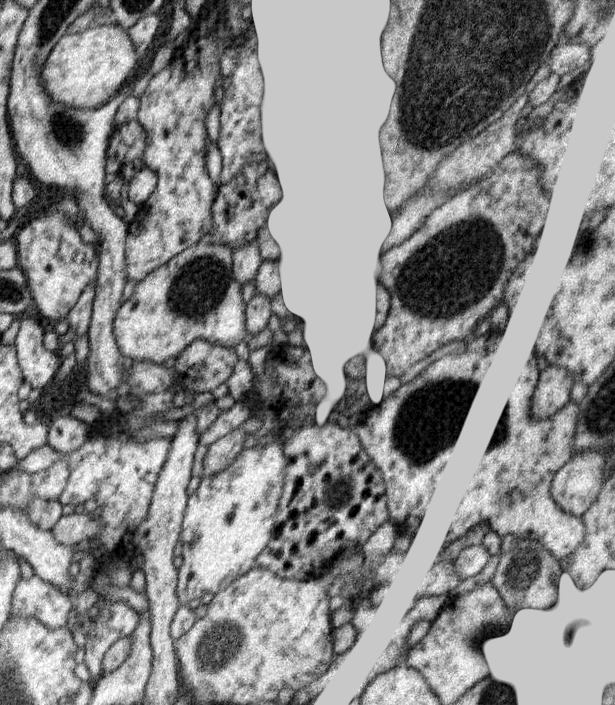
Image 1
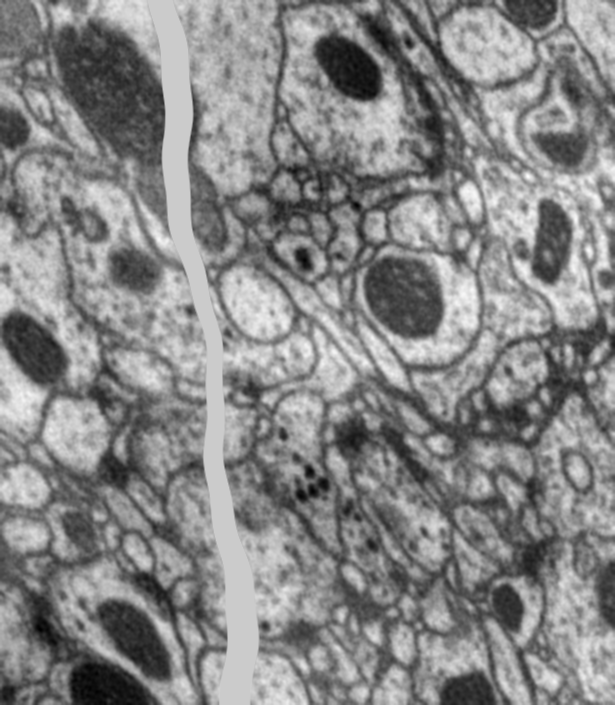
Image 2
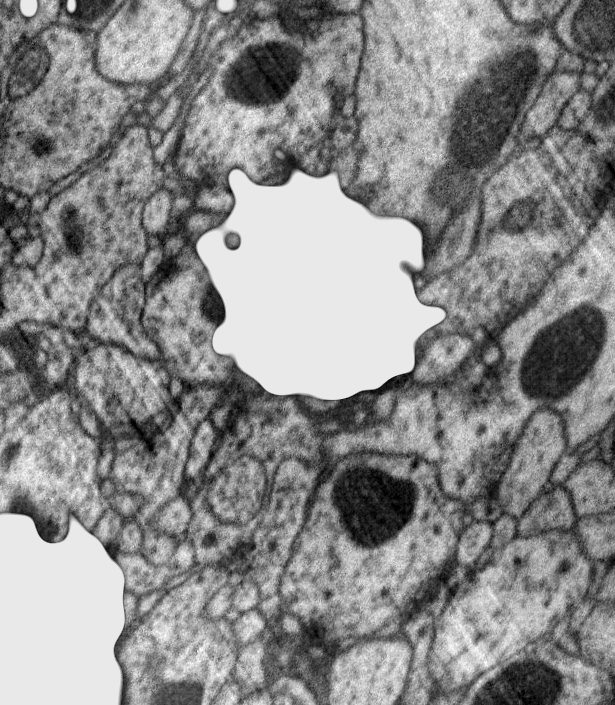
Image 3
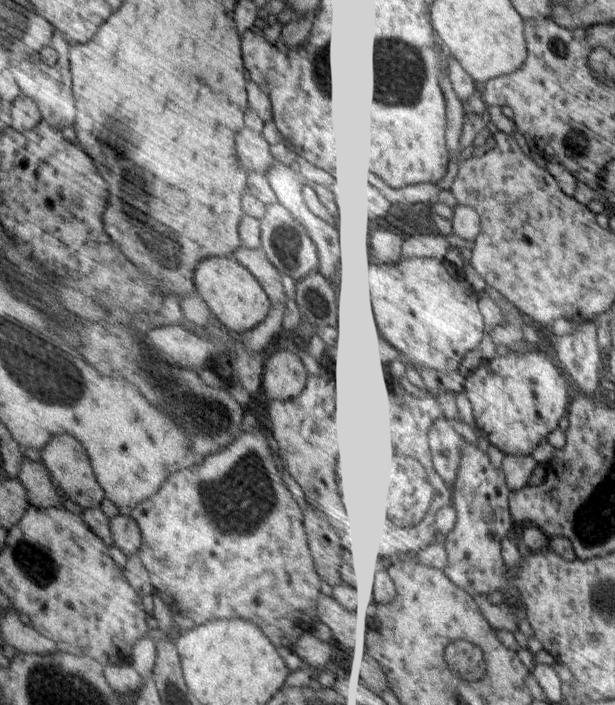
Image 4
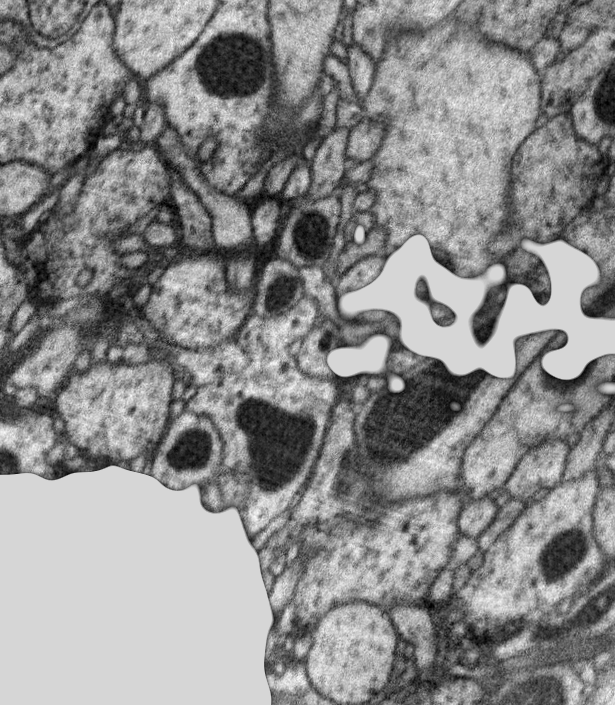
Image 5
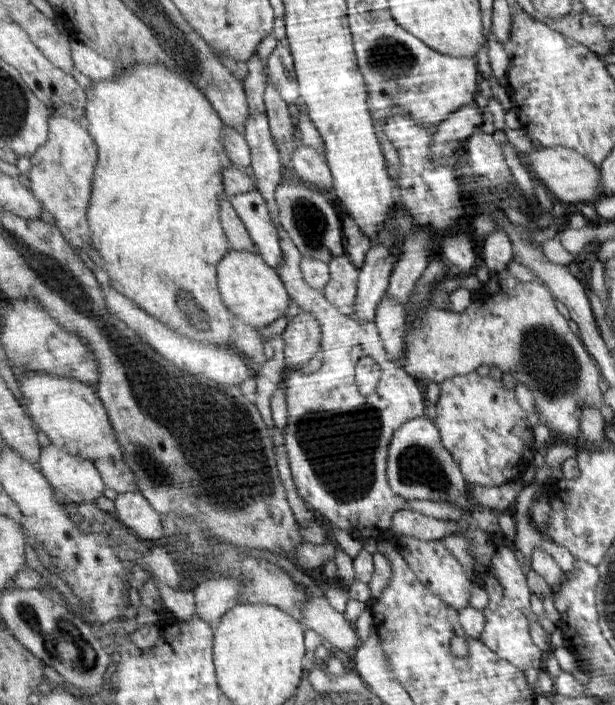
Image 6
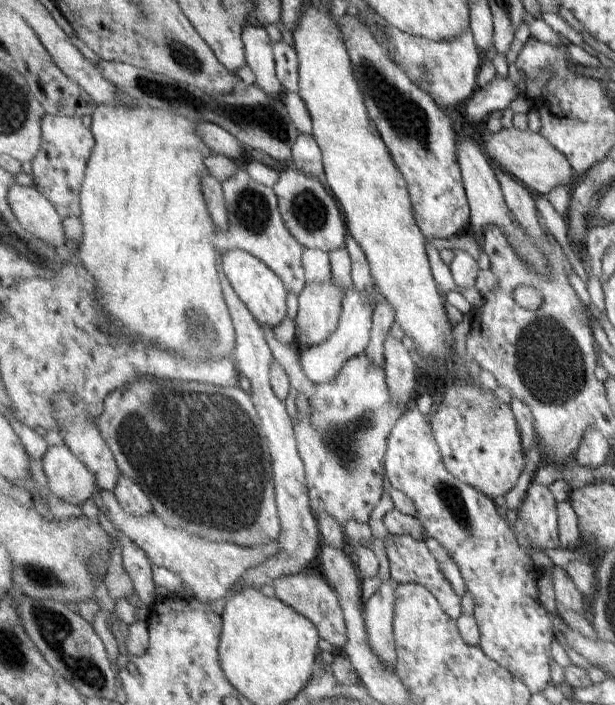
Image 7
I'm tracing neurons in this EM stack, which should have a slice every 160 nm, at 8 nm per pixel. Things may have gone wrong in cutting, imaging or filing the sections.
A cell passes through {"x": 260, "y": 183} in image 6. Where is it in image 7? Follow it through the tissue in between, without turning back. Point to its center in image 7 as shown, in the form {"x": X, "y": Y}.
{"x": 344, "y": 444}

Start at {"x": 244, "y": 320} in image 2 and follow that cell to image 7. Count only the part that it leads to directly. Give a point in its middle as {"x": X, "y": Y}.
{"x": 263, "y": 291}

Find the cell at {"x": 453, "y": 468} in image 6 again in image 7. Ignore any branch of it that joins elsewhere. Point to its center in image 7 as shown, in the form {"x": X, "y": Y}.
{"x": 516, "y": 631}

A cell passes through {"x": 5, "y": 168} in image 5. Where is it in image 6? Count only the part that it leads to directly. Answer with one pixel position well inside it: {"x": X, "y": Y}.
{"x": 573, "y": 177}

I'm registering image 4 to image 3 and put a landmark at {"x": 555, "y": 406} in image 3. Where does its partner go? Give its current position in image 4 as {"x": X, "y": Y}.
{"x": 54, "y": 406}

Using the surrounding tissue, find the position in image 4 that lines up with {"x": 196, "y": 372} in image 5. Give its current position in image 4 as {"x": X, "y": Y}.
{"x": 441, "y": 381}

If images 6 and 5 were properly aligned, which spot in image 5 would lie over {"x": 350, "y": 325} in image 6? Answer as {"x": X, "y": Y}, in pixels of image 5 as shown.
{"x": 267, "y": 317}

